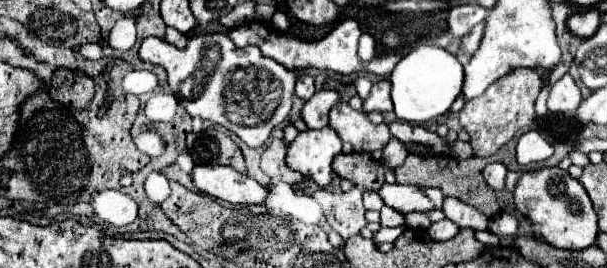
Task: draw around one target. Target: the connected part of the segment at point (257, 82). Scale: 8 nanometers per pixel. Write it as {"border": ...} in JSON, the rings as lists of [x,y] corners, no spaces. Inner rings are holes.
{"border":[[[226,33],[190,37],[184,49],[174,47],[164,39],[148,37],[140,47],[140,59],[158,65],[168,73],[170,91],[192,119],[210,119],[236,133],[248,147],[262,147],[270,137],[270,131],[290,113],[298,71],[290,71],[278,61],[264,57],[256,45],[244,49],[236,47]],[[192,77],[194,83],[186,95],[182,87]]]}

